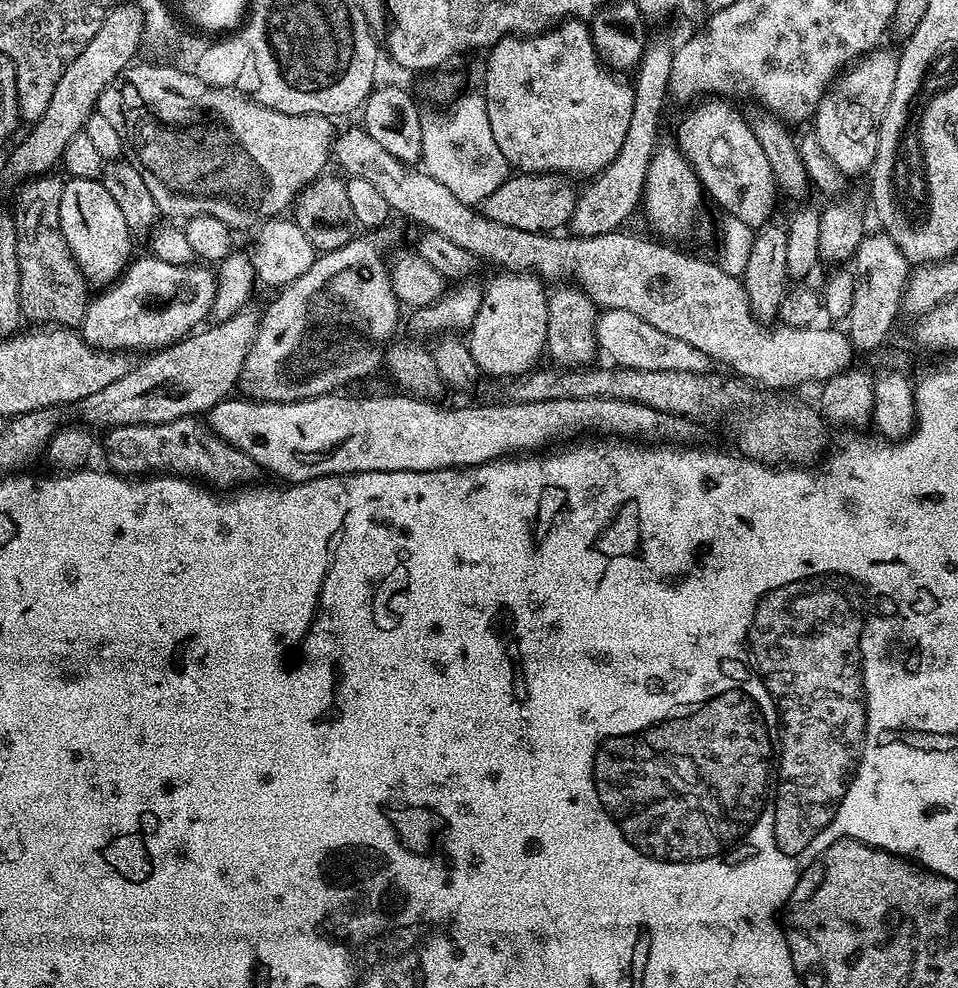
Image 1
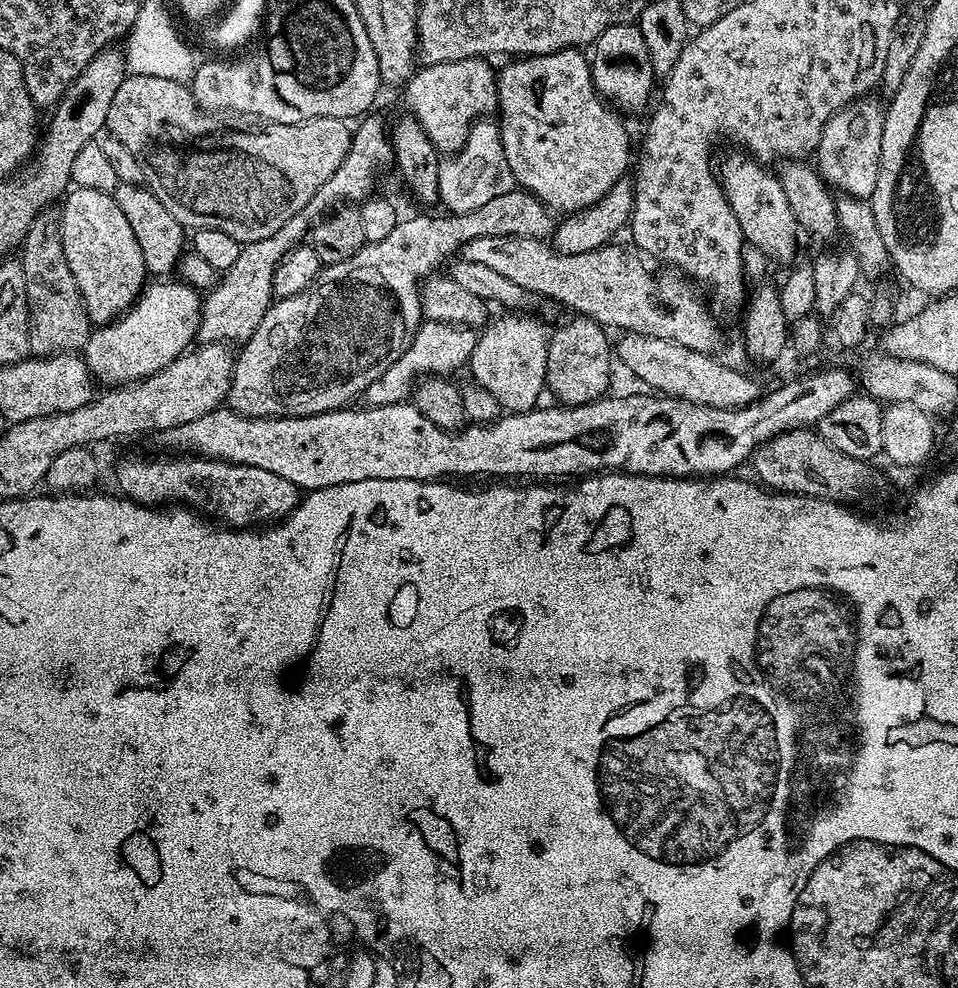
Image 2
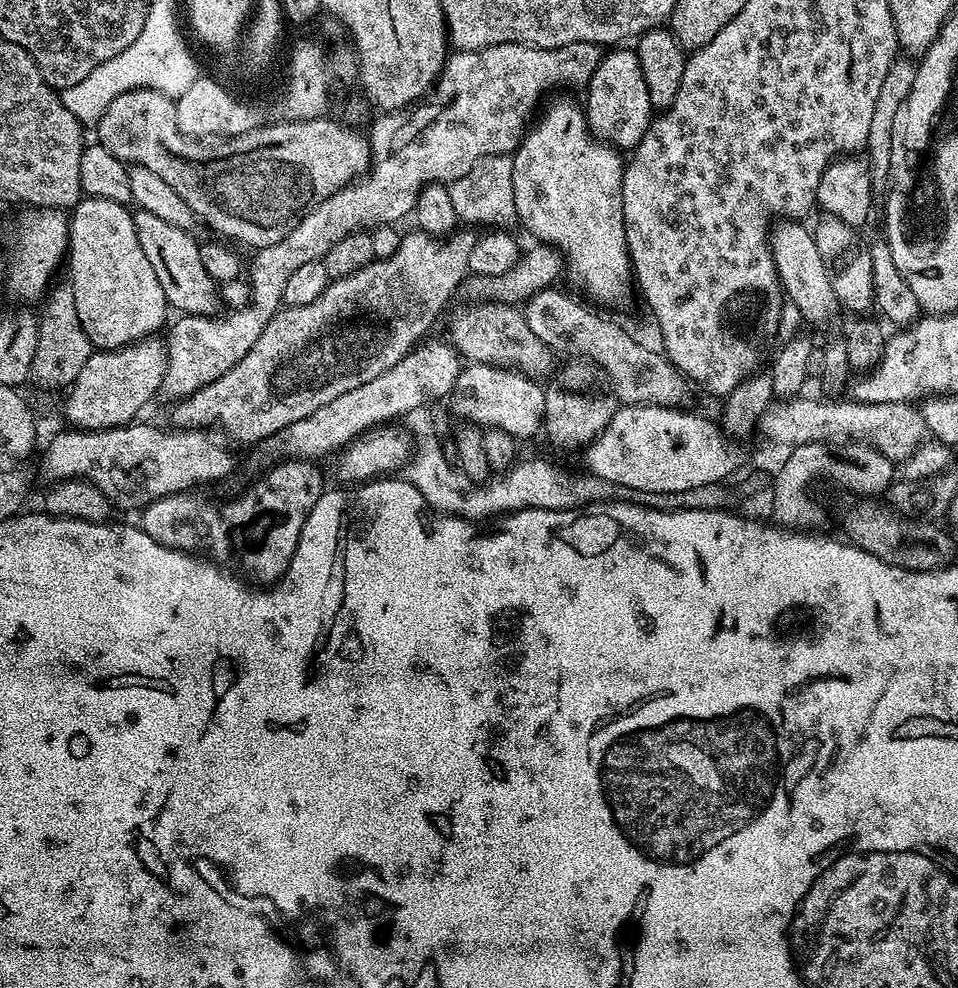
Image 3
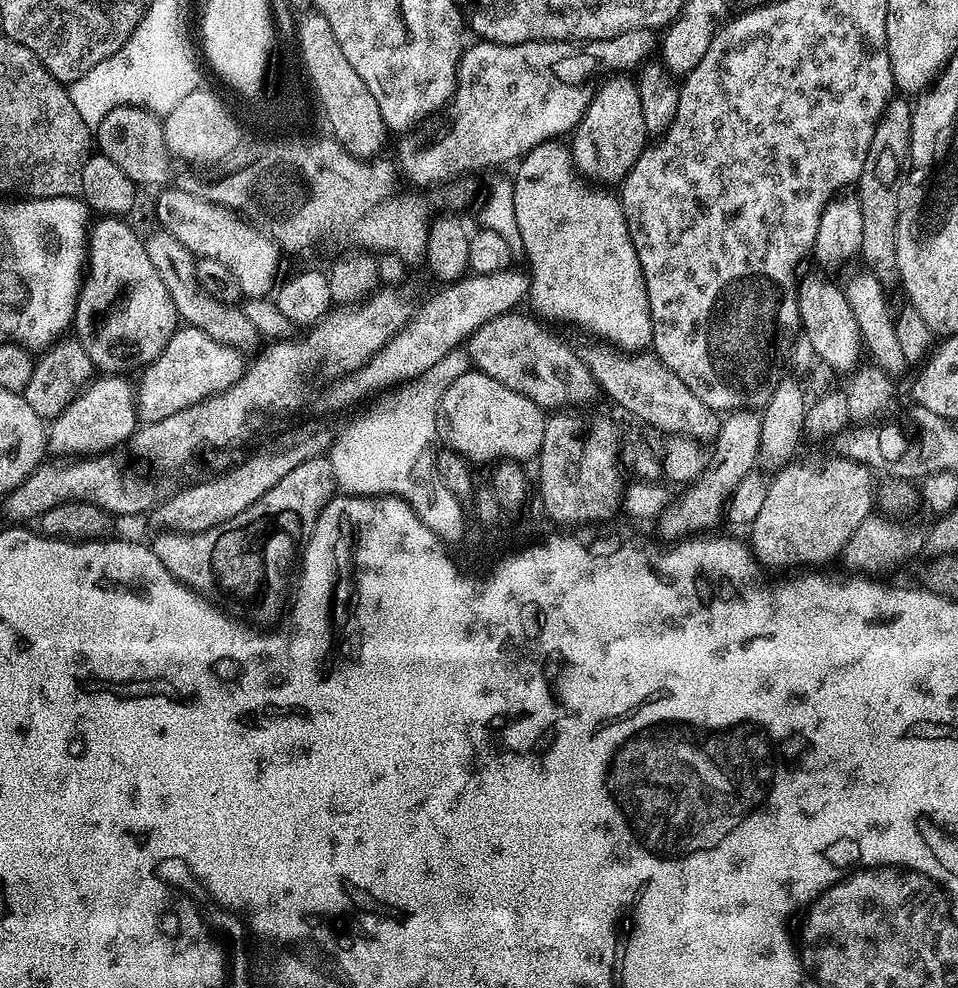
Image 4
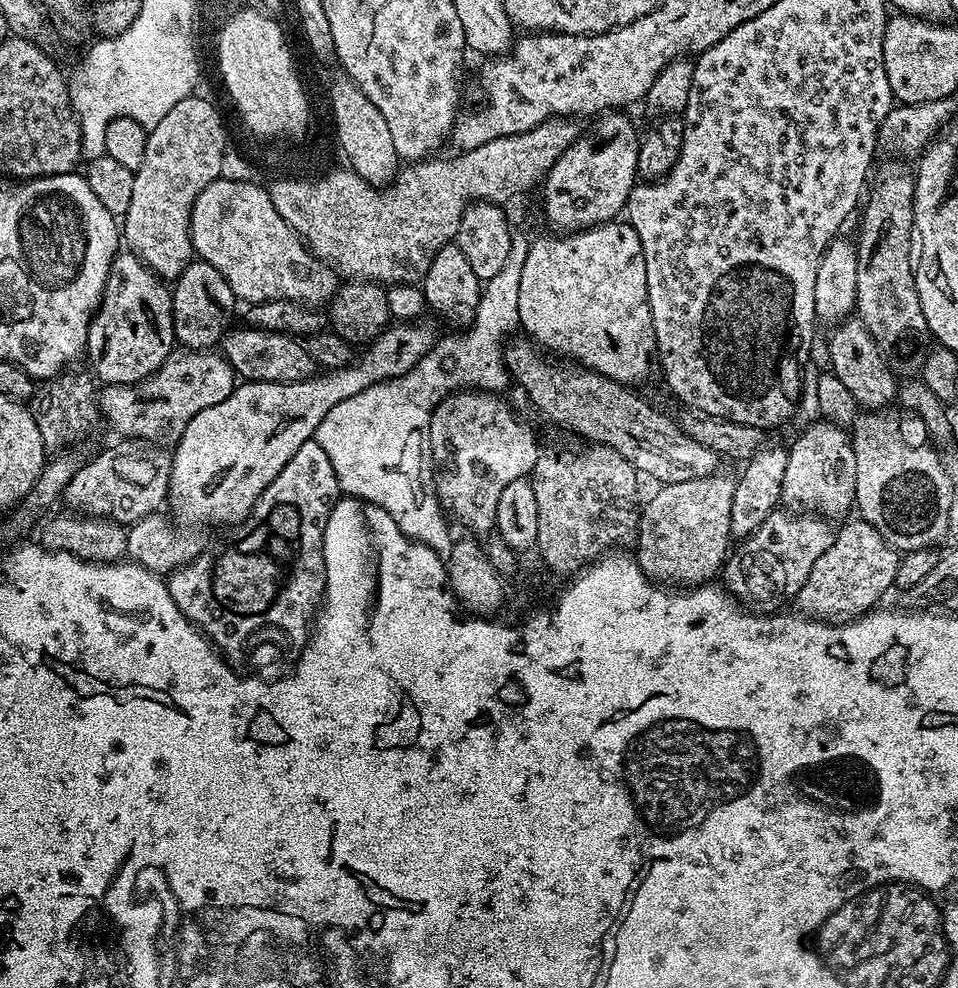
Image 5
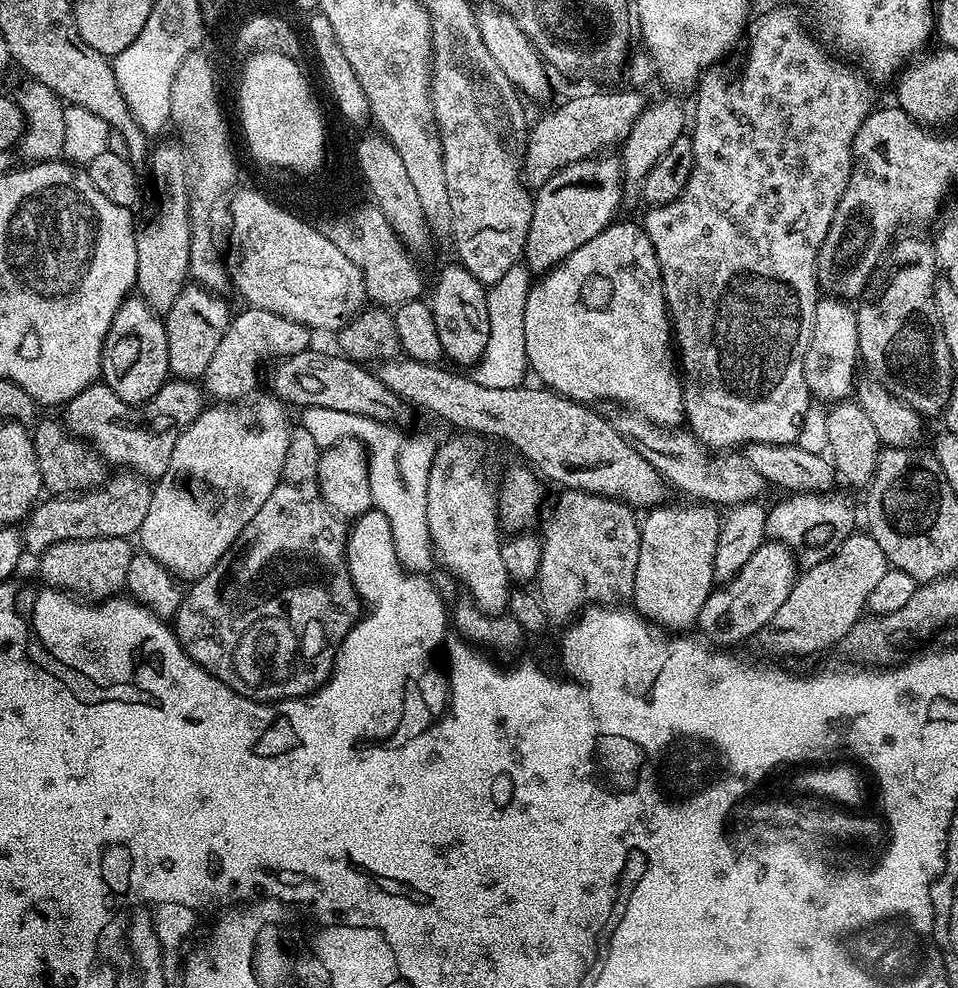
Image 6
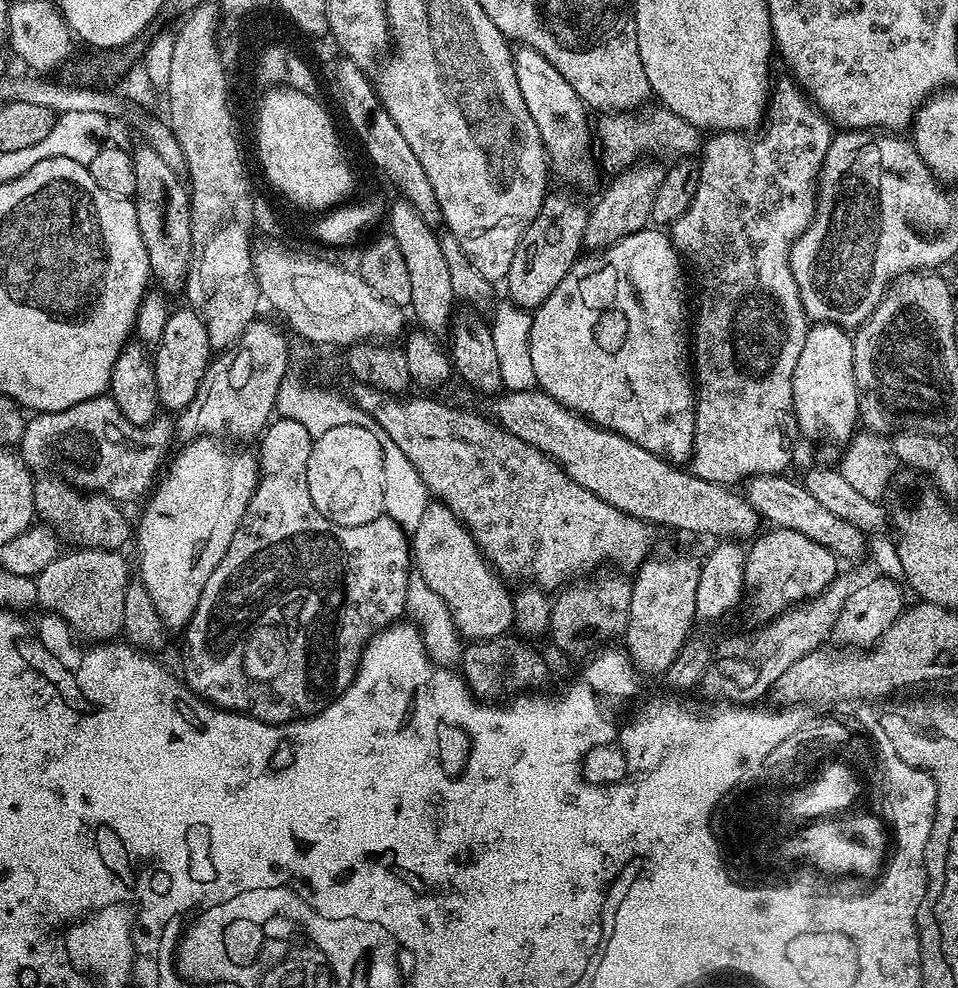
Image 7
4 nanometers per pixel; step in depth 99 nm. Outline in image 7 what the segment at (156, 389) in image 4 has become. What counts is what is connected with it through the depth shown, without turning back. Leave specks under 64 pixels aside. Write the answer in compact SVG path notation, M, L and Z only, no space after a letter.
M105 394L86 402L78 402L78 406L70 406L70 410L33 415L25 423L18 451L33 473L55 474L75 488L85 492L100 492L111 500L125 502L124 500L136 500L140 495L143 497L157 483L165 463L164 455L171 444L174 444L174 424L171 419L157 418L151 424L135 424L124 417L122 410L118 410L111 395Z

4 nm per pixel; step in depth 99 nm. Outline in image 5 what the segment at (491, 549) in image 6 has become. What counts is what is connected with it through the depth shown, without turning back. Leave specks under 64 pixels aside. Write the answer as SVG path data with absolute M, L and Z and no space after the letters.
M461 390L448 395L432 411L430 450L436 497L449 517L461 520L469 533L484 538L495 529L498 498L510 482L531 477L542 447L532 428L516 417L503 395Z

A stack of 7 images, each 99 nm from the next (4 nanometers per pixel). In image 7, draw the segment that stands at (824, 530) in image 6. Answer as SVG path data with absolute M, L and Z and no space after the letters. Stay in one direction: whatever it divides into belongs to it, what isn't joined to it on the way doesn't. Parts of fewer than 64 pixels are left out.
M775 526L767 530L769 532L761 531L751 541L752 549L749 547L744 557L746 598L752 602L756 622L773 620L786 609L822 594L838 576L838 557L826 546L814 542L814 538L798 534L798 530Z

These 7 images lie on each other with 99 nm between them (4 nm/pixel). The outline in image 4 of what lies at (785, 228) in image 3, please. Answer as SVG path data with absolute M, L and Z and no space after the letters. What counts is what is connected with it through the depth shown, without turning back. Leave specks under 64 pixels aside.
M808 276L799 281L799 316L801 329L811 341L816 359L826 362L838 374L848 374L861 363L862 341L858 318L846 302L843 287L824 276Z

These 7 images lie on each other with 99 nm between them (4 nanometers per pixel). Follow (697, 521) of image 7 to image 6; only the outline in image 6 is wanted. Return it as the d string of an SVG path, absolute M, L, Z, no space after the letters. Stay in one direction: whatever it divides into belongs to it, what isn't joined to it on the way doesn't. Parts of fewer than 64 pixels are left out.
M397 358L395 360L381 360L379 364L374 368L378 382L382 382L382 386L386 386L396 396L399 396L401 401L407 402L408 400L412 404L417 404L420 408L425 408L428 412L433 412L436 416L441 416L448 424L453 424L453 429L459 430L464 434L475 434L481 438L488 437L493 441L505 440L508 444L513 444L522 455L525 456L527 463L531 465L533 469L538 470L539 475L543 477L545 481L553 480L556 484L561 484L559 487L564 490L575 490L578 492L593 492L599 496L613 496L616 500L623 500L624 503L632 505L633 509L651 510L657 506L665 503L666 497L664 497L664 491L666 491L666 485L662 477L658 474L658 470L654 470L654 466L650 466L650 462L646 462L646 458L642 458L642 454L638 454L638 450L630 442L626 442L626 438L622 438L622 434L618 434L615 423L611 419L603 420L598 413L595 412L595 407L589 406L587 403L579 400L568 400L564 396L559 396L556 392L550 388L543 386L535 386L536 388L528 388L529 386L521 386L519 388L507 388L506 390L494 390L493 388L487 388L477 382L476 379L471 378L469 375L458 376L454 372L447 372L444 366L440 364L423 364L417 360L409 360L407 358Z

